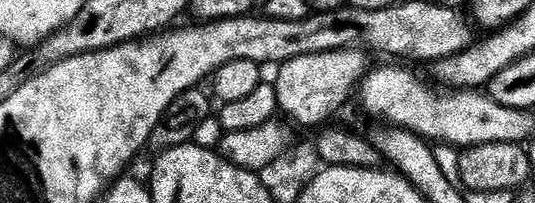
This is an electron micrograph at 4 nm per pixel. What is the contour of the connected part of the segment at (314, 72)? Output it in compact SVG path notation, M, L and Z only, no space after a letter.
M346 47L336 51L313 53L305 57L293 57L278 68L279 76L274 76L273 79L277 101L279 102L279 111L283 113L288 111L293 118L299 119L299 123L303 127L311 127L314 123L323 123L326 119L333 118L350 101L351 94L354 91L356 94L357 88L368 74L367 55L368 52L359 47Z

